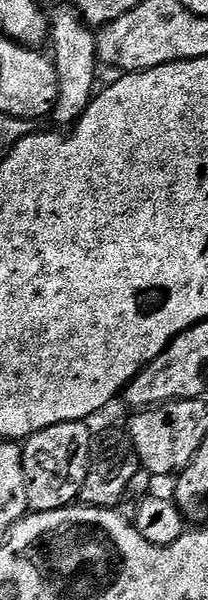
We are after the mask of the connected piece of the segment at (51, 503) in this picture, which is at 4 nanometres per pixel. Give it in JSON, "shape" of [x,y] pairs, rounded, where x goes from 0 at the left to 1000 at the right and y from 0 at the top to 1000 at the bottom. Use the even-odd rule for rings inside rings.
{"shape":[[[337,702],[216,712],[106,737],[130,847],[159,855],[317,848],[380,835],[380,820],[428,785],[447,727],[418,702]]]}

